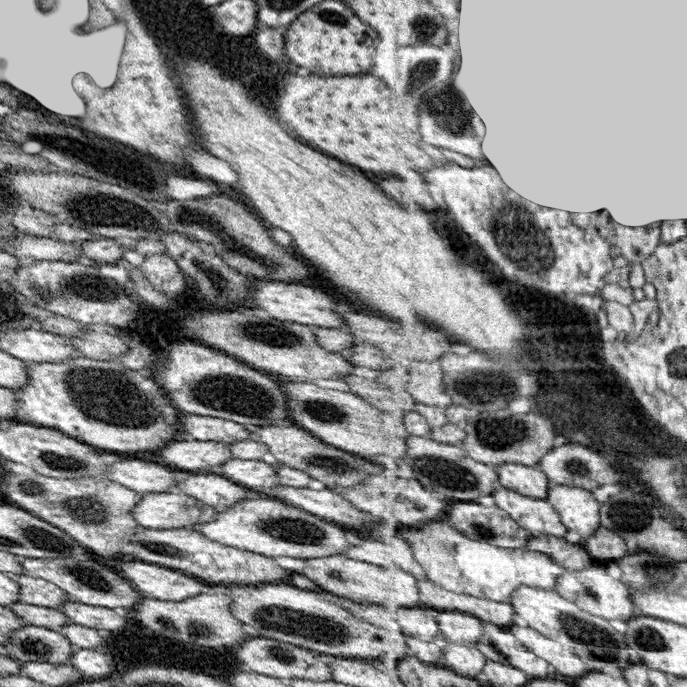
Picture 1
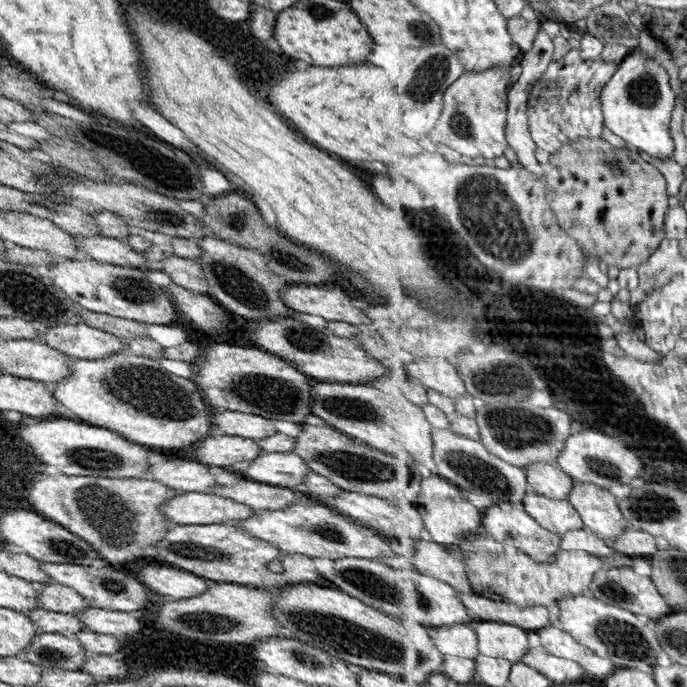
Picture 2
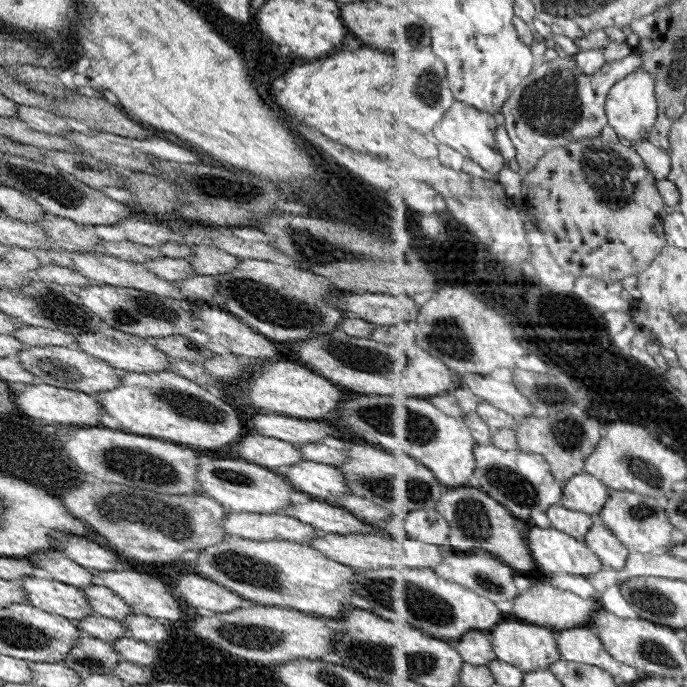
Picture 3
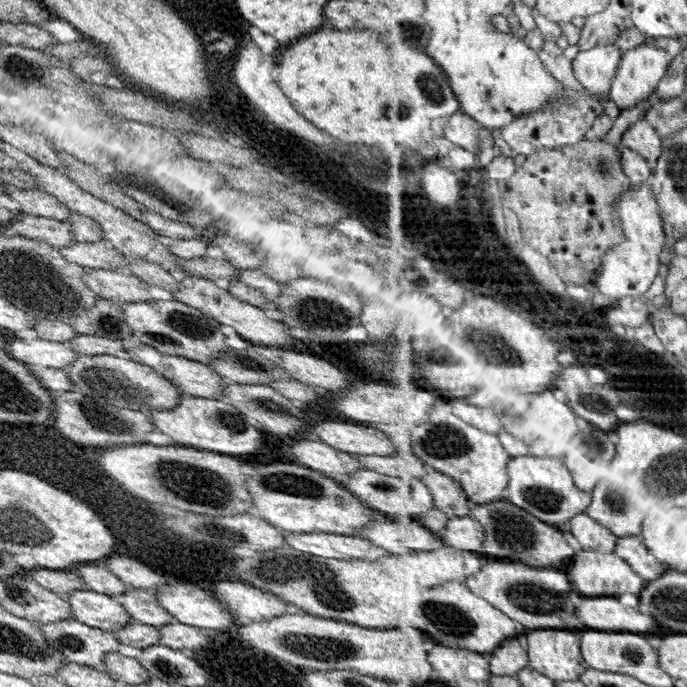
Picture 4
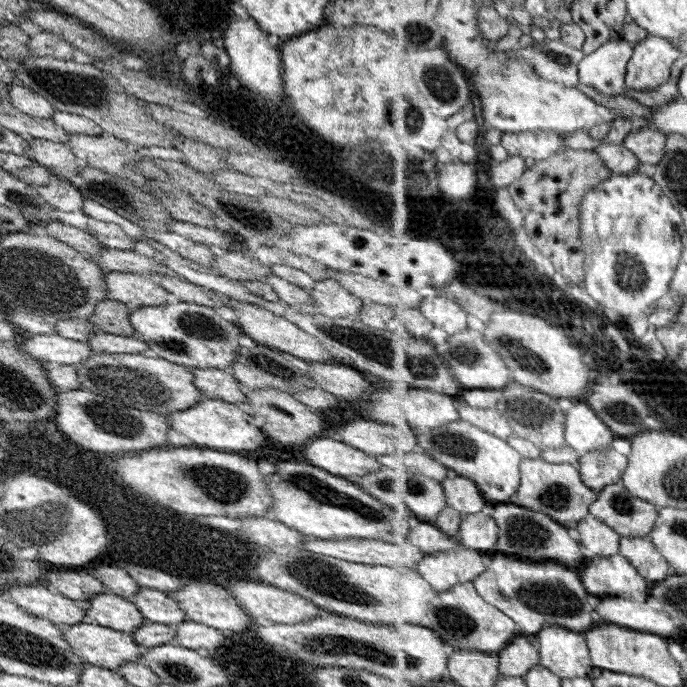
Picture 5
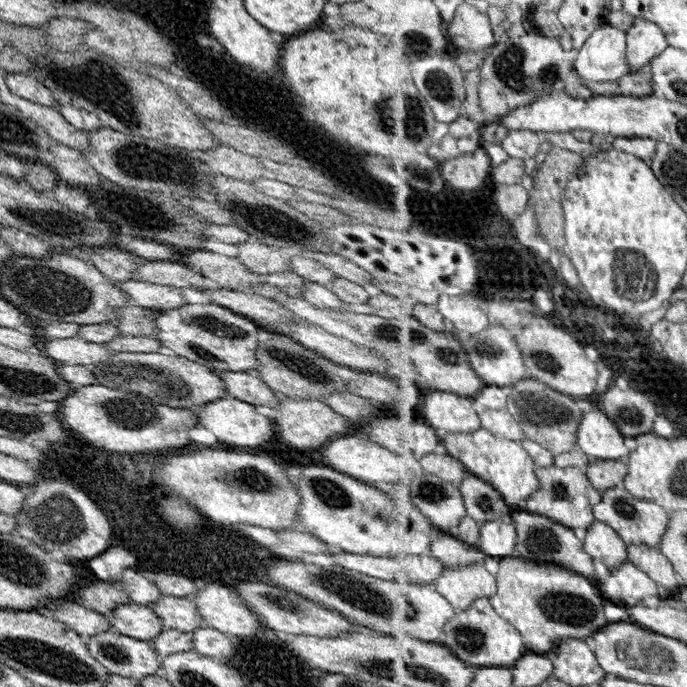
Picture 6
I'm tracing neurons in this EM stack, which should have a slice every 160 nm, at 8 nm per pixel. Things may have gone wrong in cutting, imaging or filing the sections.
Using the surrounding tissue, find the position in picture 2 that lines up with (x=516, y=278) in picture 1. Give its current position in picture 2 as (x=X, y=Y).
(x=500, y=277)

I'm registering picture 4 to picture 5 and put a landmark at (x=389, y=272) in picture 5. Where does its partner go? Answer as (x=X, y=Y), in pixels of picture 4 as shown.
(x=383, y=270)

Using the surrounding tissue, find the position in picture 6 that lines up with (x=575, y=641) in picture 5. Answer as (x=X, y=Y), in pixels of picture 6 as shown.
(x=574, y=646)

